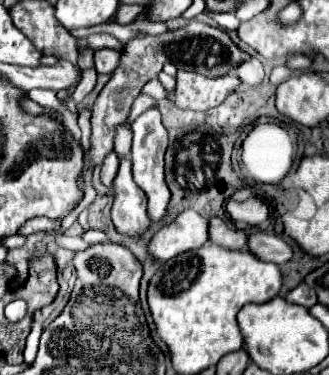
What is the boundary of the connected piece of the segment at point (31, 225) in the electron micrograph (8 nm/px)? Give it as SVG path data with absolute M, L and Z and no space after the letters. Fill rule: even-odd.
M35 217L31 221L25 221L25 225L21 225L21 231L17 231L19 235L31 235L31 233L39 233L39 231L53 231L53 225L59 227L57 221L51 221L51 219L45 219L45 217Z

